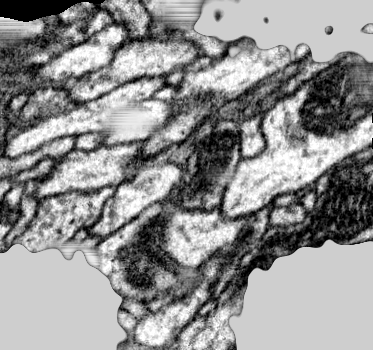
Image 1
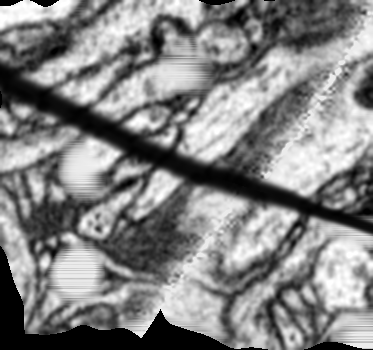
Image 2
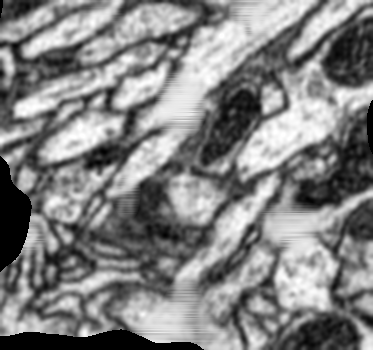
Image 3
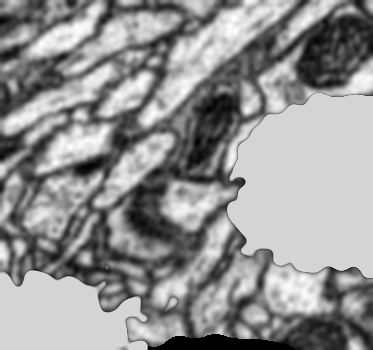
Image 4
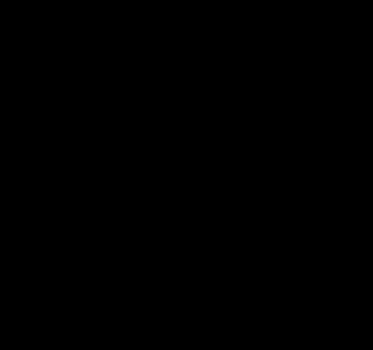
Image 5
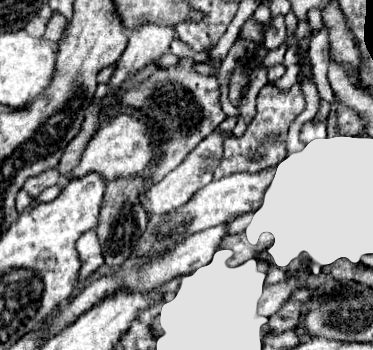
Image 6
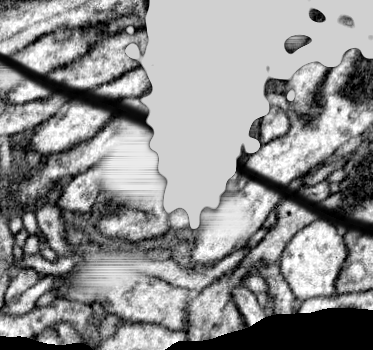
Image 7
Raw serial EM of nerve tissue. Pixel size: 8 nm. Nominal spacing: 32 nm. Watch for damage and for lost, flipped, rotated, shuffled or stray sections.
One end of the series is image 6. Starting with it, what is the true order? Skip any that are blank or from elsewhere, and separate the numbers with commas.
6, 1, 4, 3, 2, 7

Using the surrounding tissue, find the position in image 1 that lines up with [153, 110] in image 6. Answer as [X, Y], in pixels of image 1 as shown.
[164, 265]

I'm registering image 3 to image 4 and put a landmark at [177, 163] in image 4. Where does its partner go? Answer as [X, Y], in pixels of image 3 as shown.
[196, 154]

